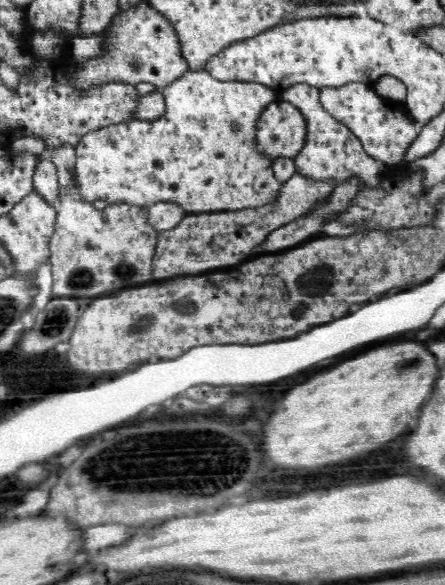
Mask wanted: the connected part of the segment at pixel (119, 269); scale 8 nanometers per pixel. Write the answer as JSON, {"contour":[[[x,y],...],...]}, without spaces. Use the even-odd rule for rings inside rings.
{"contour":[[[63,143],[50,153],[58,171],[60,194],[56,202],[56,228],[51,236],[52,297],[95,297],[107,291],[133,289],[151,279],[158,231],[149,226],[145,206],[120,204],[99,210],[81,201],[74,187],[76,148]]]}

